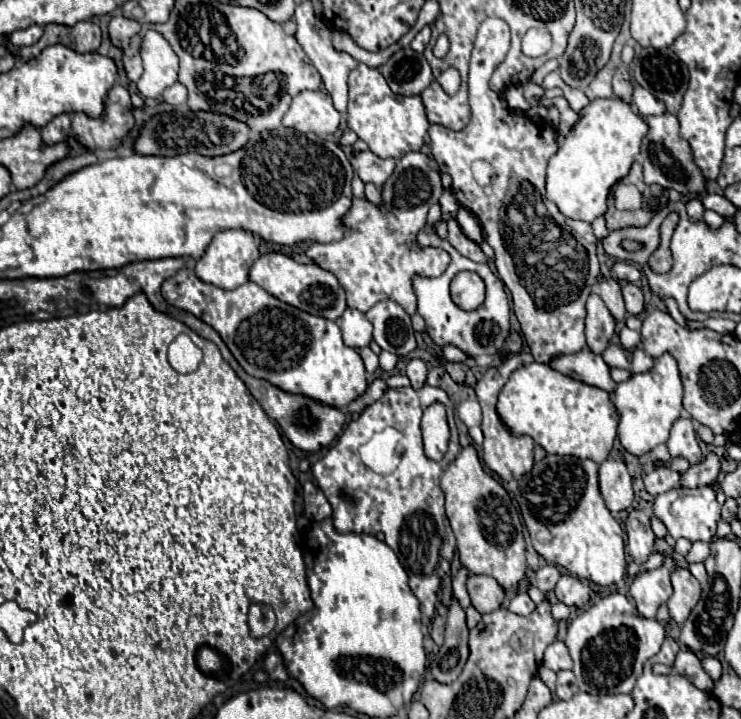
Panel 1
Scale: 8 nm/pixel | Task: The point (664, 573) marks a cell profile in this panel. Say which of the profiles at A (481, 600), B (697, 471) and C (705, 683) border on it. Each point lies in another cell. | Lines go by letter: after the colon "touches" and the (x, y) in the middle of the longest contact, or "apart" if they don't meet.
A: apart
B: apart
C: apart

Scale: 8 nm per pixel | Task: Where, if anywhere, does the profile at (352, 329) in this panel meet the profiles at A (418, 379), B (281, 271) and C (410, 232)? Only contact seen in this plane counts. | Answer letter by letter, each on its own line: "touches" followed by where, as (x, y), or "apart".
A: apart
B: touches (341, 314)
C: touches (356, 309)

